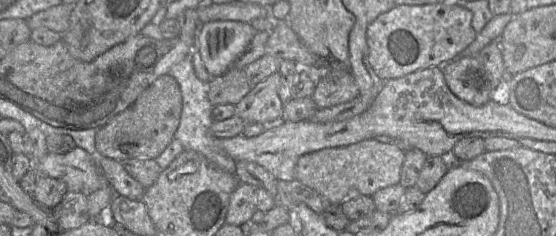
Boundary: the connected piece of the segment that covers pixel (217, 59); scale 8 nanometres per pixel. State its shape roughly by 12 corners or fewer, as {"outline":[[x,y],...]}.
{"outline":[[232,20],[206,22],[195,42],[208,73],[225,73],[256,31]]}

